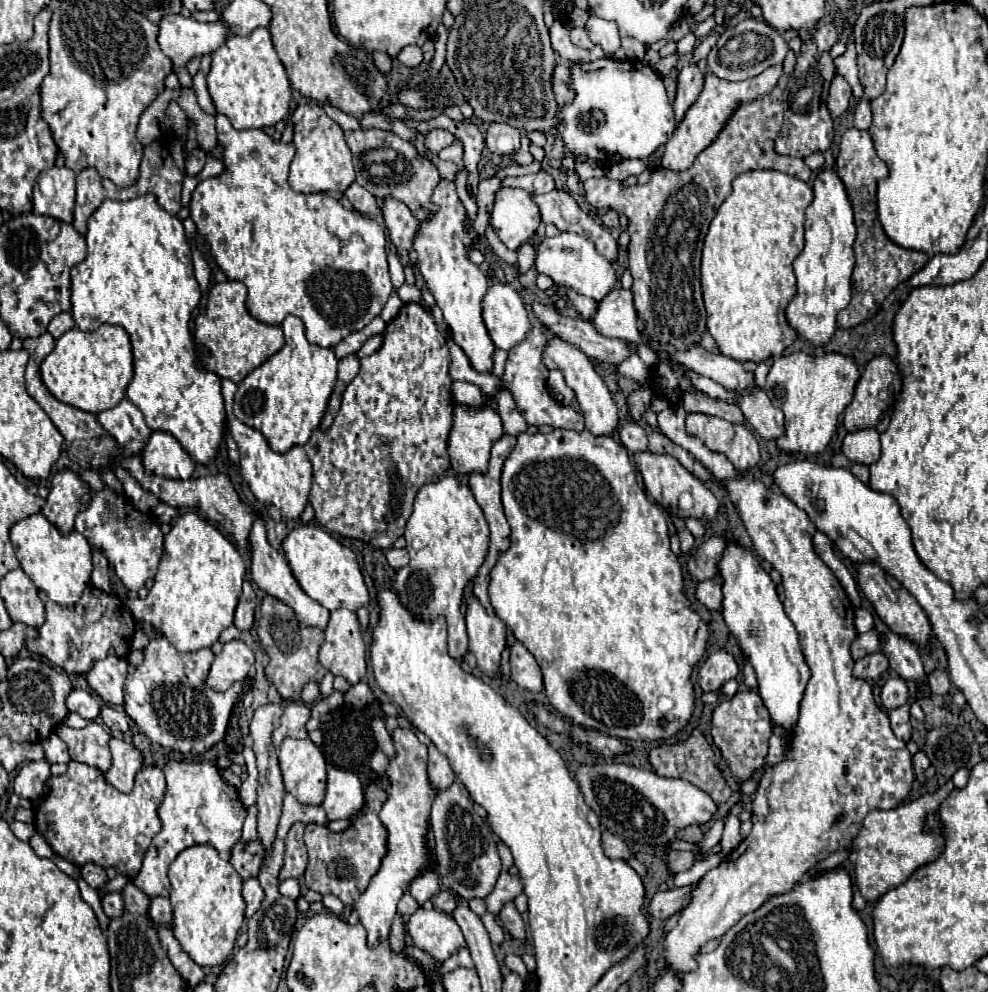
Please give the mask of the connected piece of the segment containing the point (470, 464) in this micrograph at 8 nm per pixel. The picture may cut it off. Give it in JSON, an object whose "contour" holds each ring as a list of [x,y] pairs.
{"contour":[[[456,405],[454,409],[454,425],[448,437],[448,455],[452,461],[452,469],[468,477],[470,473],[486,473],[488,471],[488,459],[492,445],[504,435],[502,431],[502,419],[492,407],[466,407]]]}

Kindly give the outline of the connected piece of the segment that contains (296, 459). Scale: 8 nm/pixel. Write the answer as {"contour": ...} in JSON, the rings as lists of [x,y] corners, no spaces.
{"contour":[[[229,379],[221,380],[222,395],[227,414],[228,425],[232,431],[232,437],[240,449],[240,469],[244,481],[250,485],[250,491],[254,497],[264,503],[265,506],[276,505],[282,511],[284,519],[298,519],[308,505],[310,485],[312,485],[312,463],[308,461],[302,447],[292,447],[284,455],[274,453],[260,431],[244,425],[234,417],[232,405],[234,395],[237,391],[237,384]]]}

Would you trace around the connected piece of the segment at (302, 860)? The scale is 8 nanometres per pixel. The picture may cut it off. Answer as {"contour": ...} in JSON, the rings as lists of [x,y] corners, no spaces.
{"contour":[[[296,825],[296,829],[288,831],[286,837],[286,855],[284,855],[284,865],[280,869],[280,879],[298,879],[300,875],[304,875],[308,865],[308,853],[306,853],[306,845],[304,839],[300,837],[300,825]]]}

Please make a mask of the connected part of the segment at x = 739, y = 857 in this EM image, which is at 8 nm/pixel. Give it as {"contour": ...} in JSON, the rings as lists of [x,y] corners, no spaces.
{"contour":[[[684,409],[662,411],[658,413],[658,429],[670,441],[684,447],[698,461],[702,461],[712,471],[712,475],[726,487],[748,535],[752,537],[754,549],[782,575],[782,587],[786,595],[784,611],[798,631],[802,653],[812,669],[812,681],[808,681],[808,689],[804,693],[792,749],[786,751],[780,765],[770,767],[760,777],[760,787],[752,801],[752,833],[730,855],[726,855],[726,859],[716,869],[708,871],[698,881],[690,905],[680,913],[678,925],[664,939],[664,961],[668,969],[676,971],[676,975],[684,975],[698,967],[696,955],[700,953],[700,947],[706,945],[710,939],[720,939],[744,915],[756,911],[770,895],[786,893],[796,881],[800,881],[830,853],[840,847],[848,847],[850,841],[860,833],[862,821],[870,811],[898,807],[908,797],[914,781],[912,755],[906,749],[906,743],[892,733],[890,719],[876,705],[870,683],[852,675],[854,659],[850,655],[850,645],[858,635],[854,627],[854,605],[850,603],[846,591],[842,589],[830,567],[816,555],[812,547],[816,527],[808,521],[808,515],[798,509],[796,503],[790,501],[786,495],[770,491],[760,481],[738,475],[732,463],[722,453],[714,453],[706,449],[698,437],[690,437],[684,429],[684,419]]]}

